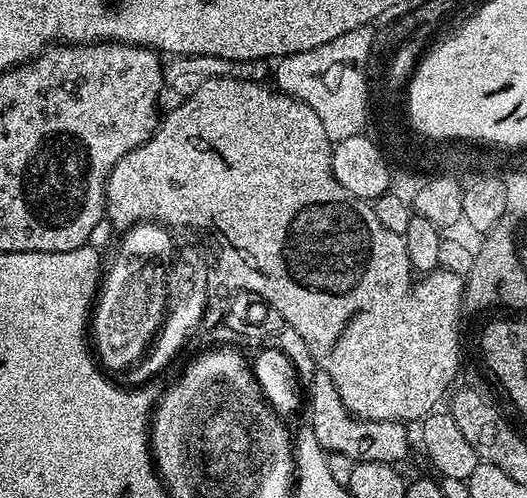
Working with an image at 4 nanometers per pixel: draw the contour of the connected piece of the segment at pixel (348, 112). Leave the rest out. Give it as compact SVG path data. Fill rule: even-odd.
M354 32L354 35L343 36L340 40L335 40L334 44L326 45L324 48L319 48L317 52L310 52L306 55L294 56L293 59L286 60L282 64L282 68L277 65L273 65L272 76L274 77L273 83L276 85L279 92L287 92L288 95L294 96L300 102L304 102L308 106L312 106L312 110L316 110L316 115L320 117L320 122L324 122L324 130L330 135L331 141L337 142L344 138L352 138L353 136L359 135L363 131L364 123L362 122L365 116L365 89L363 87L362 79L362 67L363 60L366 59L367 45L370 41L370 37L366 35L366 32Z

